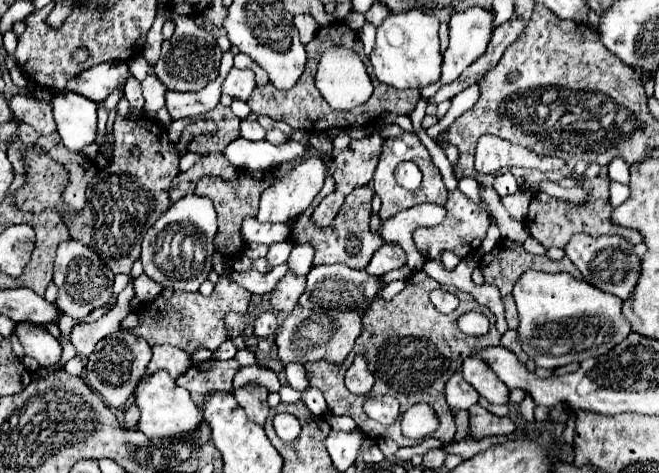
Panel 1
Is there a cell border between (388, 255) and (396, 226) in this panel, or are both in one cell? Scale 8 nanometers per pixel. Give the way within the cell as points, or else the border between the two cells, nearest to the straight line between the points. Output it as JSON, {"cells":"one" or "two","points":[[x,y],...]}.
{"cells":"two","points":[[385,243],[394,244],[403,249],[403,251],[406,253],[406,264]]}

